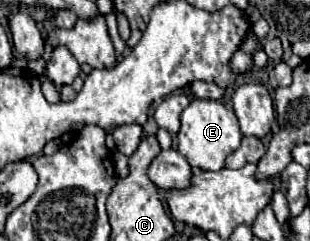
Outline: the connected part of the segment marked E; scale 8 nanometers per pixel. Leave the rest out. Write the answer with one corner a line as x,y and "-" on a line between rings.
198,98
192,100
184,108
180,120
182,120
182,128
178,132
178,152
188,160
190,166
218,172
224,168
224,160
240,146
242,132
236,114
234,110
228,110
218,100
198,100

